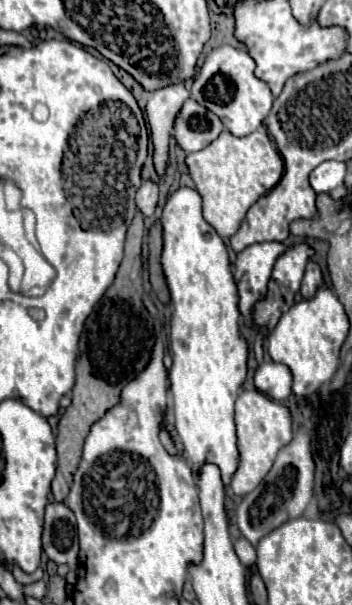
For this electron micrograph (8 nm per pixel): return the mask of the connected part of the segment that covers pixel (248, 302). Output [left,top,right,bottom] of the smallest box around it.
[234,242,284,326]

